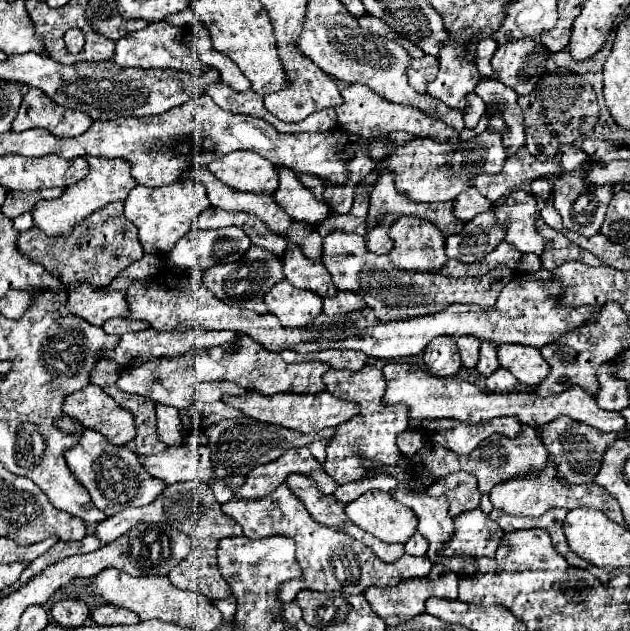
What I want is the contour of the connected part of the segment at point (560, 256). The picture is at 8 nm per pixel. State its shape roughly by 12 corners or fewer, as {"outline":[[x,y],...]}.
{"outline":[[565,237],[545,247],[545,269],[565,261],[605,265],[601,257],[569,243]]}

